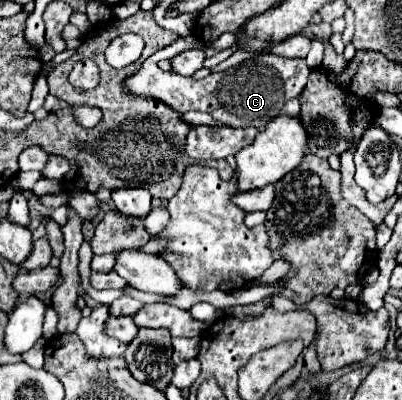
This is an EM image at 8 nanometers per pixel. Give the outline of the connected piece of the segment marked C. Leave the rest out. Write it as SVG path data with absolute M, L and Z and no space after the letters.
M195 35L179 37L143 62L143 66L139 68L141 74L135 72L127 76L127 82L123 82L123 86L133 96L147 96L151 100L159 100L169 108L175 108L177 112L199 110L211 114L217 122L227 124L231 128L255 126L257 130L263 130L275 116L279 116L289 98L301 94L311 72L303 58L283 58L275 54L259 54L233 68L227 68L225 72L209 74L203 80L185 78L175 72L163 72L156 64L161 59L168 59L185 50L203 46L204 44Z

